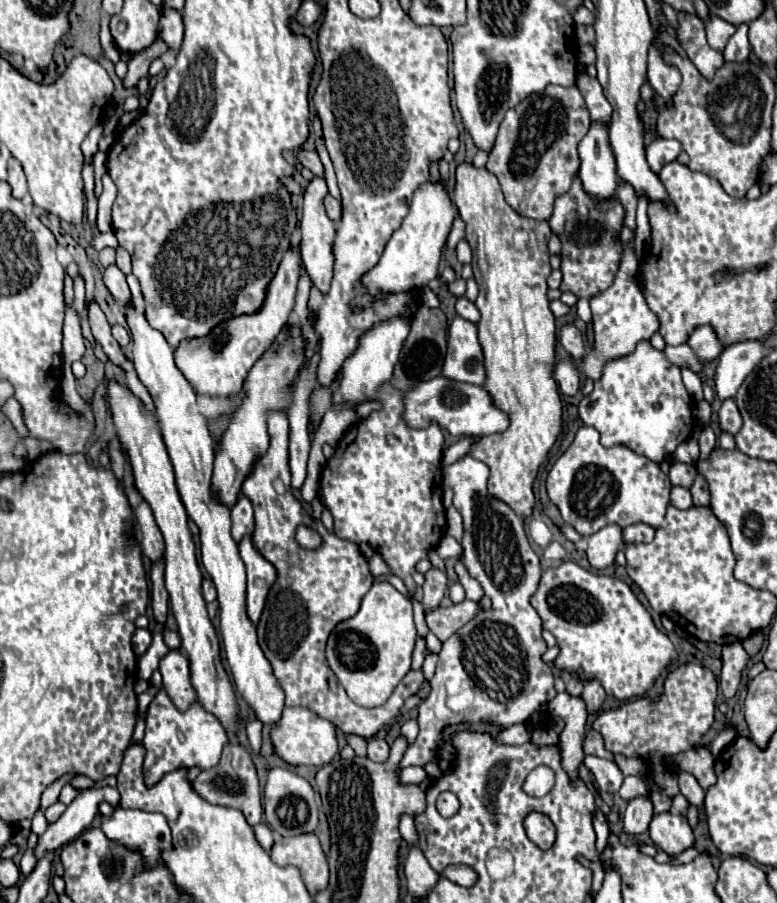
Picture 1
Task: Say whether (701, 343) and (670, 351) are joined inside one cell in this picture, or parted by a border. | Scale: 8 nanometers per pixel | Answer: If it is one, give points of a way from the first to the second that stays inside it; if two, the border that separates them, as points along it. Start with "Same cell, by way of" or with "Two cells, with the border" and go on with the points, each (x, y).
Two cells, with the border (687, 343), (693, 349), (693, 352), (699, 357), (699, 360), (702, 360), (702, 363), (706, 365)

